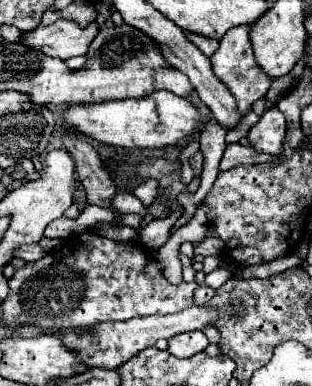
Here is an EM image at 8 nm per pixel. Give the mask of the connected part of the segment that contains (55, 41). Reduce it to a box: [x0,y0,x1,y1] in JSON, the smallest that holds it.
[23,18,97,60]

